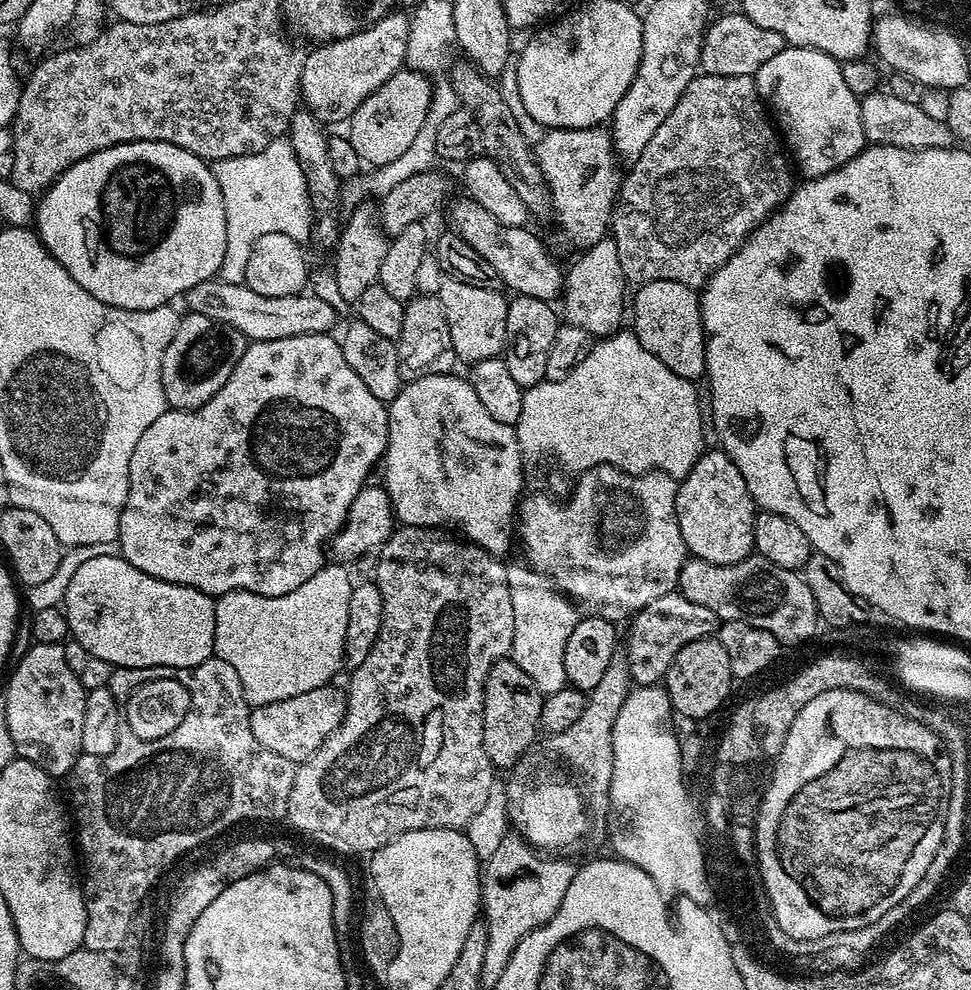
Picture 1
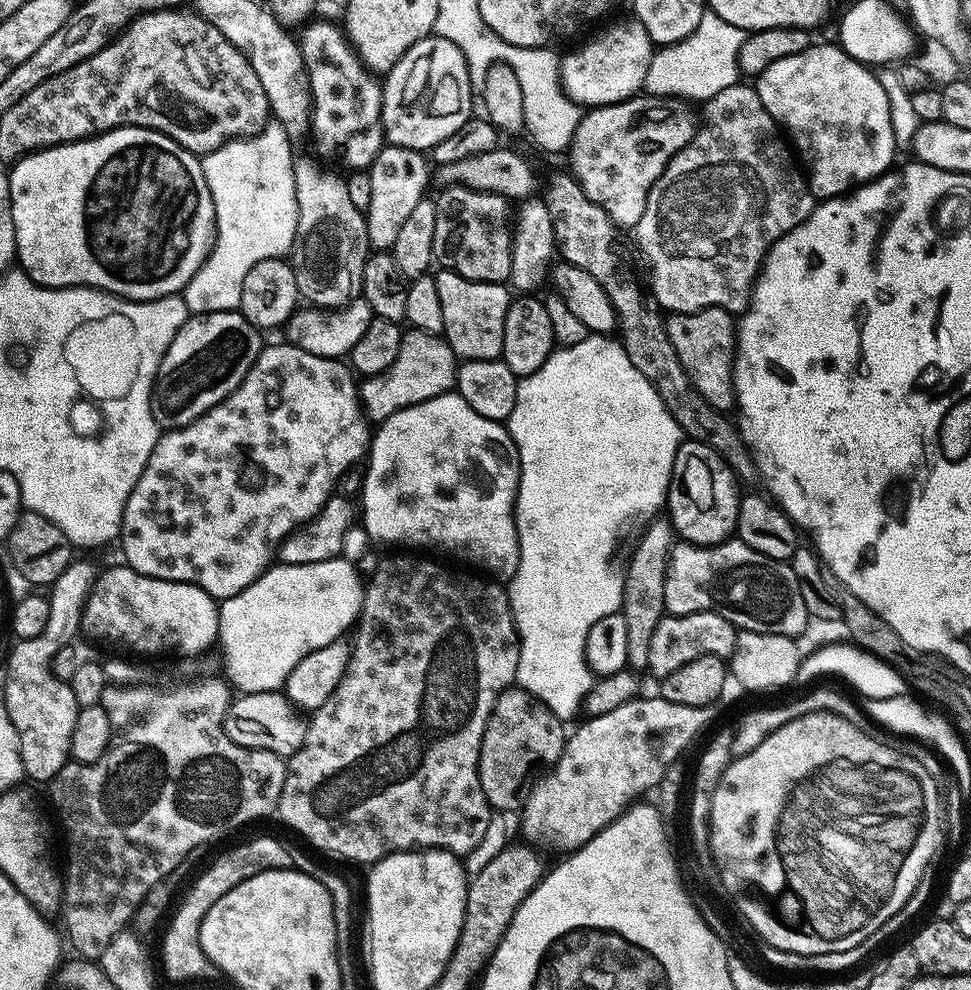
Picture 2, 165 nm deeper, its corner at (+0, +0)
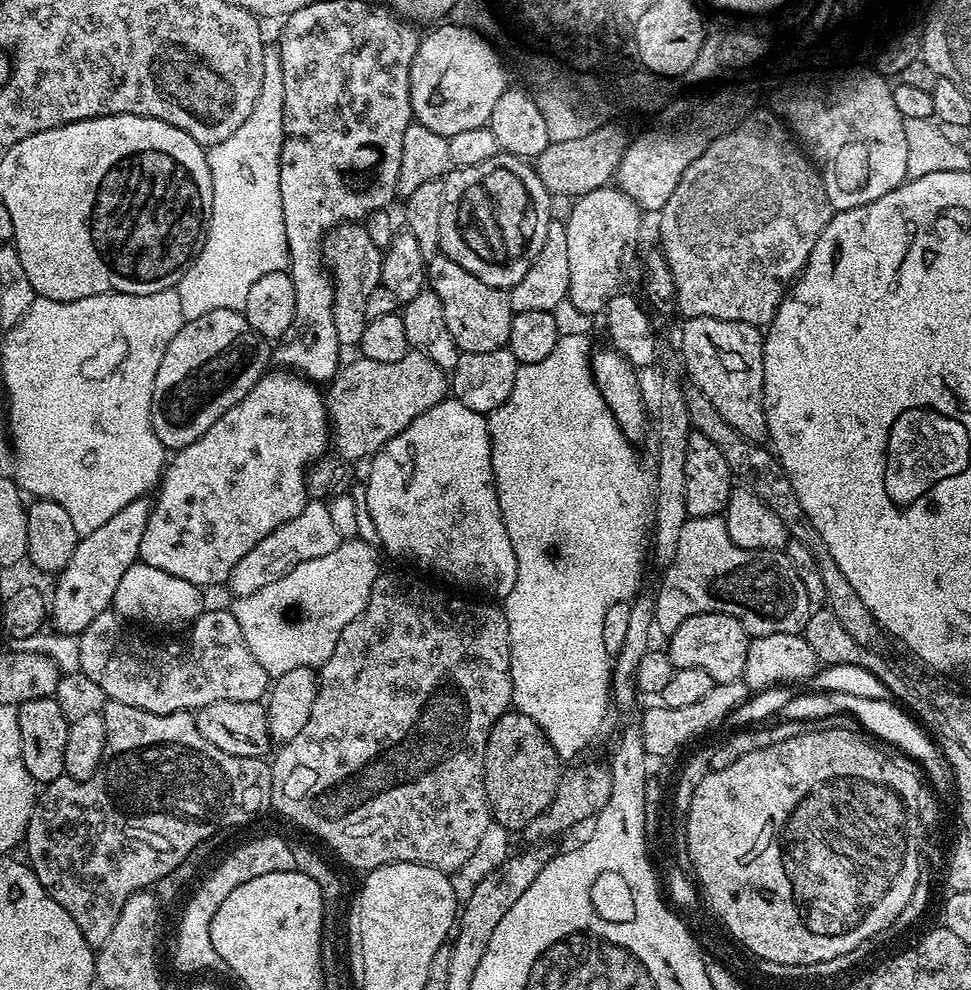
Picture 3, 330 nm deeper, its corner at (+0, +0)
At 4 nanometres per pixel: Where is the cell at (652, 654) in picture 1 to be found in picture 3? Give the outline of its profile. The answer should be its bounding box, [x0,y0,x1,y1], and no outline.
[666,614,749,684]

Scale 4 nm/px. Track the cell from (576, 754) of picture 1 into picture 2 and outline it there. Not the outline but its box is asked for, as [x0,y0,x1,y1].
[622,519,674,669]

